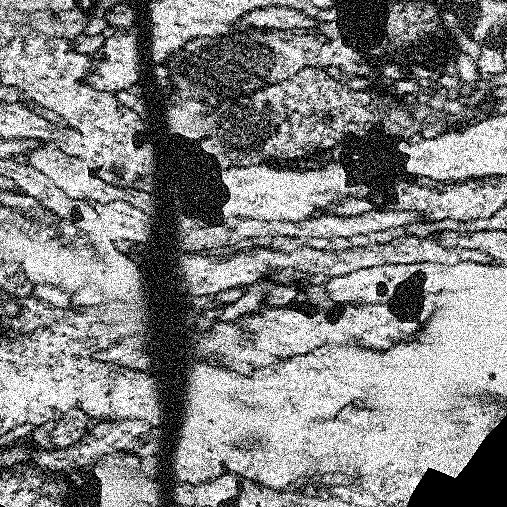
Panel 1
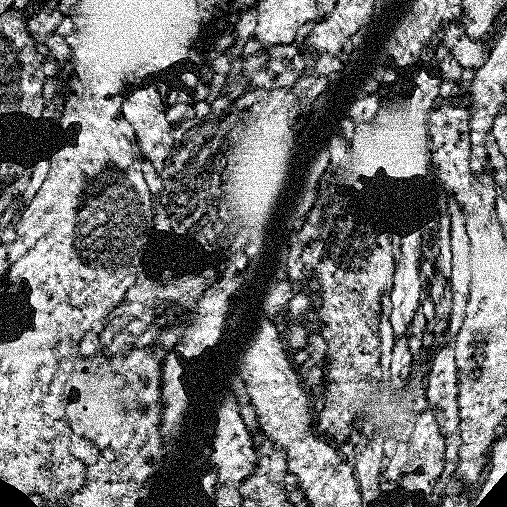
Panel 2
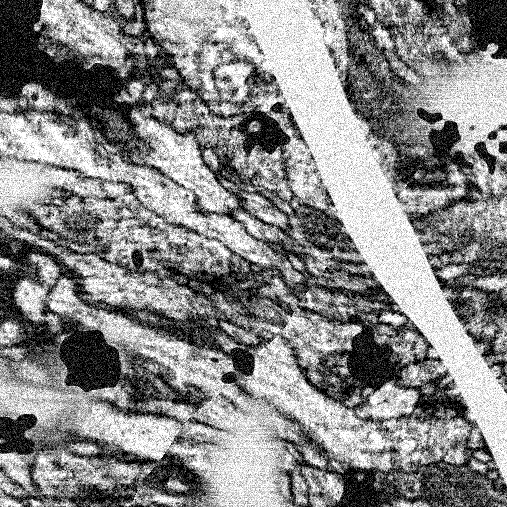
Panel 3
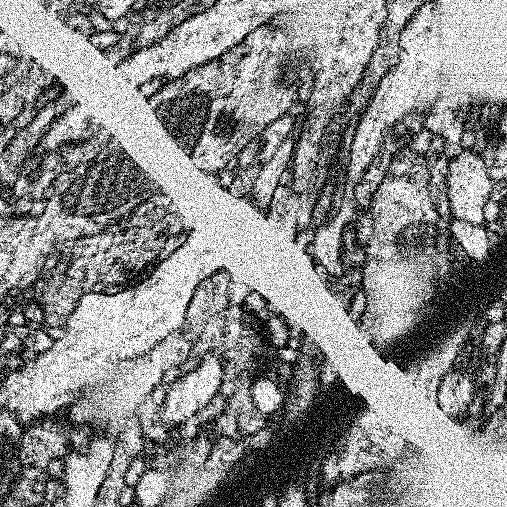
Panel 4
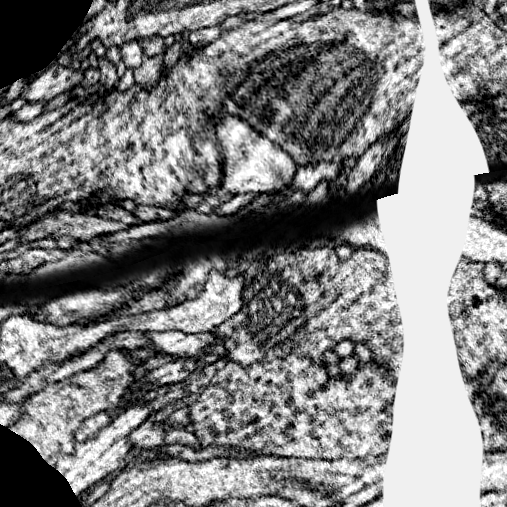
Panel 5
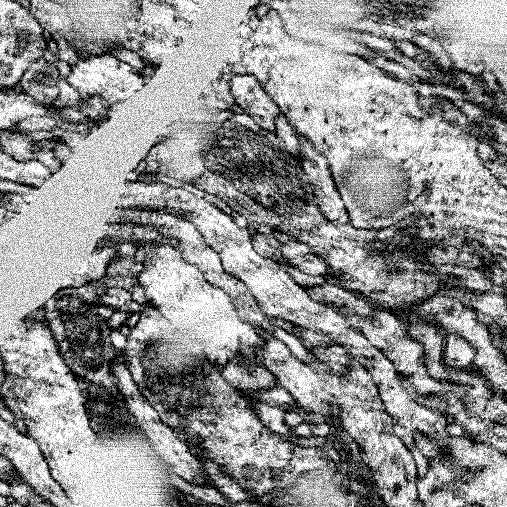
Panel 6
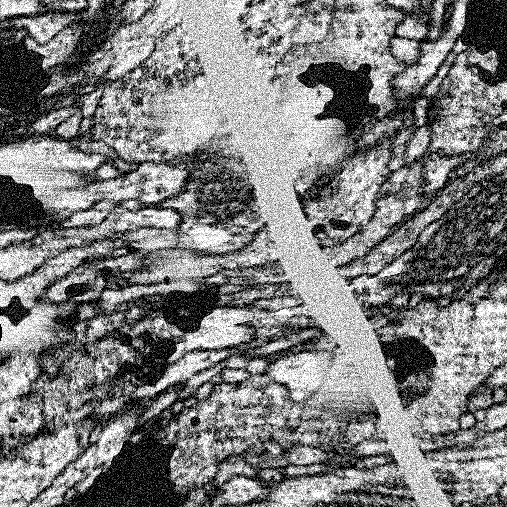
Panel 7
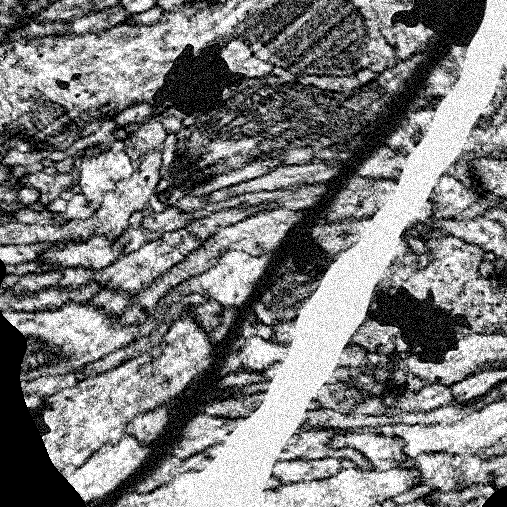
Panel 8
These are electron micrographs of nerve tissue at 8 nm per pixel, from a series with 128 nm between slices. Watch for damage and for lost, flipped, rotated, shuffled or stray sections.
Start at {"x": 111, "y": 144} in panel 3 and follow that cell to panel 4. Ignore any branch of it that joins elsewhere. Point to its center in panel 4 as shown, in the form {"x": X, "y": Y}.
{"x": 106, "y": 323}

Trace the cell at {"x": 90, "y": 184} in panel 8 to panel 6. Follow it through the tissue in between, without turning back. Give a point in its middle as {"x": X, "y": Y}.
{"x": 109, "y": 77}

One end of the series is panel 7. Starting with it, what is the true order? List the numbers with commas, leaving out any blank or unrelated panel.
7, 5, 8, 2, 6, 1, 4, 3

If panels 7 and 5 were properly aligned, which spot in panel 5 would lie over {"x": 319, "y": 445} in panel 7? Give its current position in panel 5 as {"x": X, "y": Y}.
{"x": 215, "y": 51}

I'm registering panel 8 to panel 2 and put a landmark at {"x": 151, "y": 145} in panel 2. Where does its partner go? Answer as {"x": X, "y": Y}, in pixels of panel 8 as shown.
{"x": 236, "y": 62}

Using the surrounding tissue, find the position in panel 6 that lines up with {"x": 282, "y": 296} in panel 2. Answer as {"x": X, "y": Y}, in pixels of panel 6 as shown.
{"x": 279, "y": 373}

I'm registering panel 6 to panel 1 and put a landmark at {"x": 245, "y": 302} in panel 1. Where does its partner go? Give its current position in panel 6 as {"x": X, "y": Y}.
{"x": 306, "y": 277}

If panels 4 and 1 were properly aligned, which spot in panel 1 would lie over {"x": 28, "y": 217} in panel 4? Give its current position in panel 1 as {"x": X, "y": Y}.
{"x": 313, "y": 27}

